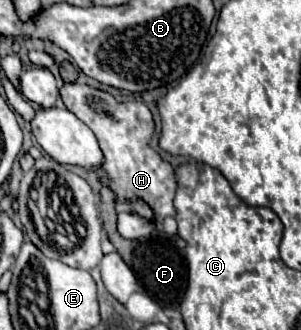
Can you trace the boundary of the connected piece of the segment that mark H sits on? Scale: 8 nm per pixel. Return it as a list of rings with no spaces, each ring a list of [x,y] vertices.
[[[63,84],[61,88],[61,98],[65,102],[65,106],[85,124],[91,126],[93,134],[99,140],[99,146],[105,154],[105,162],[103,162],[103,172],[107,172],[109,182],[107,186],[117,194],[117,212],[131,212],[137,216],[143,216],[151,222],[163,222],[167,216],[175,216],[177,210],[173,206],[173,196],[177,194],[177,178],[175,178],[175,170],[171,168],[171,164],[163,162],[163,158],[149,148],[149,138],[151,138],[151,112],[143,102],[118,102],[112,94],[107,91],[95,90],[89,88],[87,84]]]

